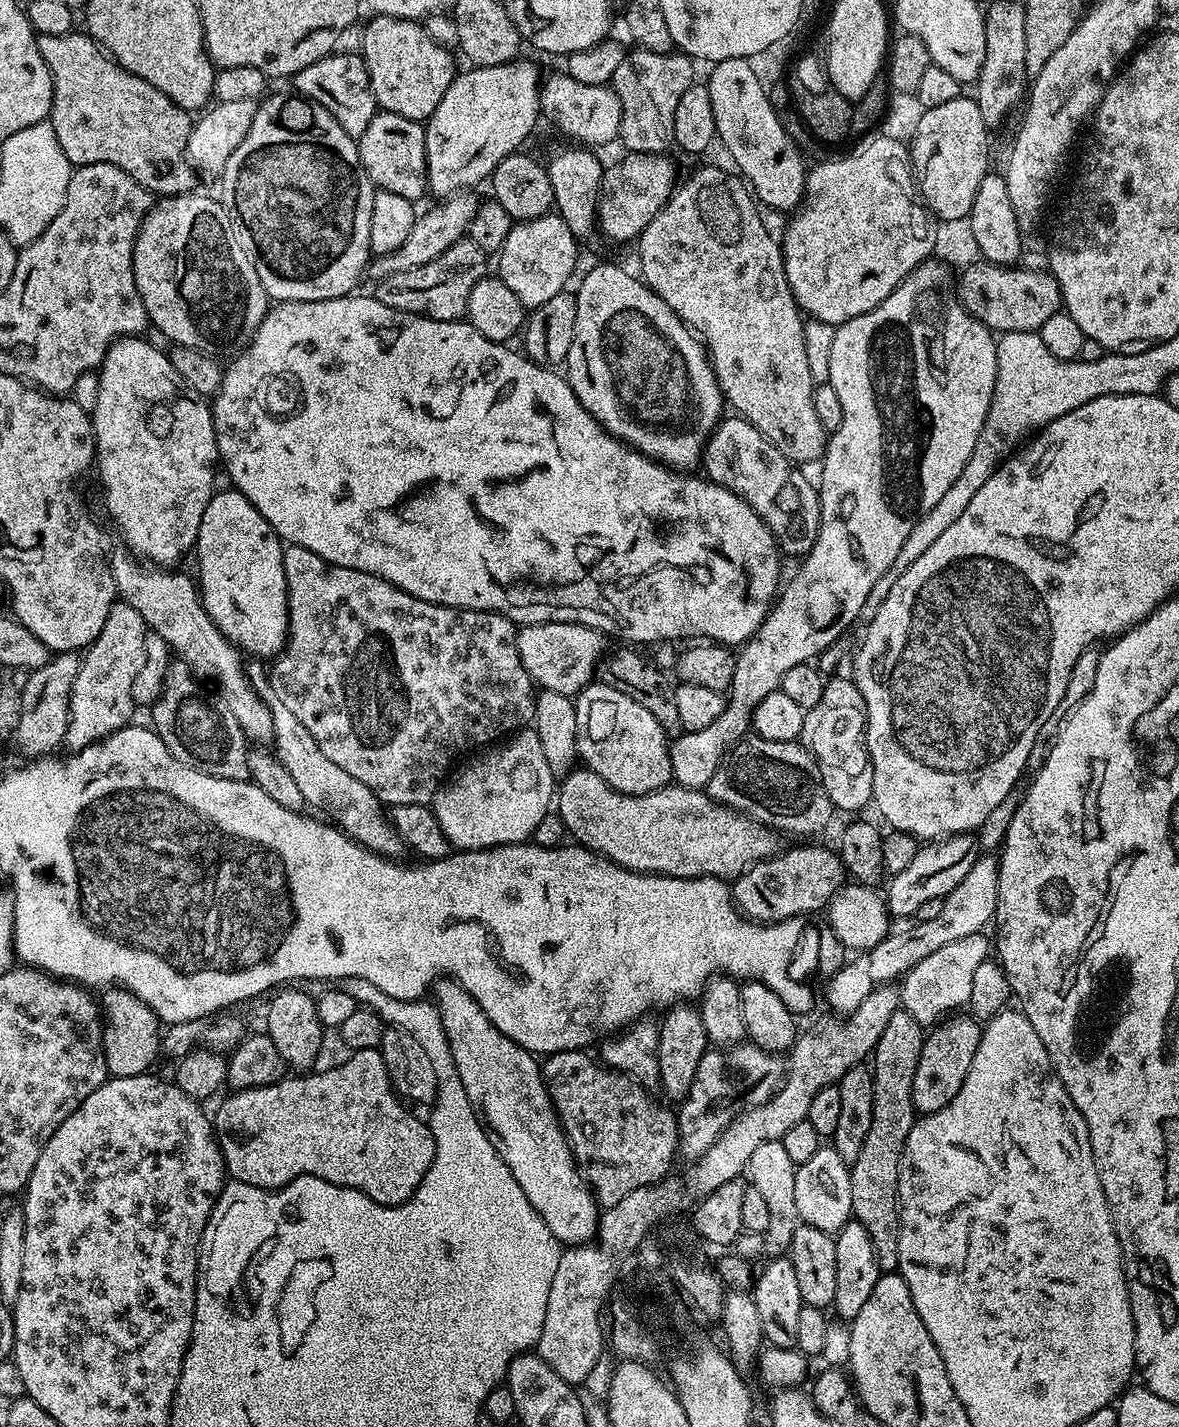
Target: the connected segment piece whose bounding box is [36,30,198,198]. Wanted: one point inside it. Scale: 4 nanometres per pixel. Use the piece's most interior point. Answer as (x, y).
(102, 114)

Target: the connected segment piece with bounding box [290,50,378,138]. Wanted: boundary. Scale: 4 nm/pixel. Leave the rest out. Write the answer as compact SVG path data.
M333 51L324 56L318 62L306 66L297 76L291 77L295 91L301 97L318 102L334 114L338 126L346 130L346 134L353 138L359 138L366 126L375 118L378 111L375 94L370 90L370 76L364 65L363 55L352 52Z

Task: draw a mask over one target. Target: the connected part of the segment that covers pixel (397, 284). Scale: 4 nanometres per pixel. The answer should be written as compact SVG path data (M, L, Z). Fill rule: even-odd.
M465 238L454 242L454 246L434 258L434 262L426 262L426 266L414 266L410 270L390 274L375 285L374 295L382 306L390 306L394 310L431 320L459 320L468 311L470 290L474 290L476 283L489 271L488 260L489 253Z

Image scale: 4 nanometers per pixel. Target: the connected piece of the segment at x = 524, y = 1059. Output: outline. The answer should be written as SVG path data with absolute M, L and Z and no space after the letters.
M437 979L434 985L435 992L434 1003L440 1012L446 1038L450 1042L454 1066L458 1066L458 1078L462 1086L466 1086L466 1094L482 1117L483 1123L494 1133L494 1143L500 1149L500 1156L506 1162L510 1174L514 1174L514 1182L522 1186L522 1194L530 1198L530 1206L538 1210L542 1222L550 1226L550 1234L559 1240L561 1245L589 1243L600 1225L601 1209L596 1202L596 1193L588 1187L587 1180L576 1164L572 1147L568 1145L568 1137L564 1135L564 1130L560 1126L556 1109L553 1108L552 1100L548 1096L548 1085L541 1061L533 1053L503 1036L494 1026L494 1022L486 1018L482 1006L478 1006L476 999L457 980Z

